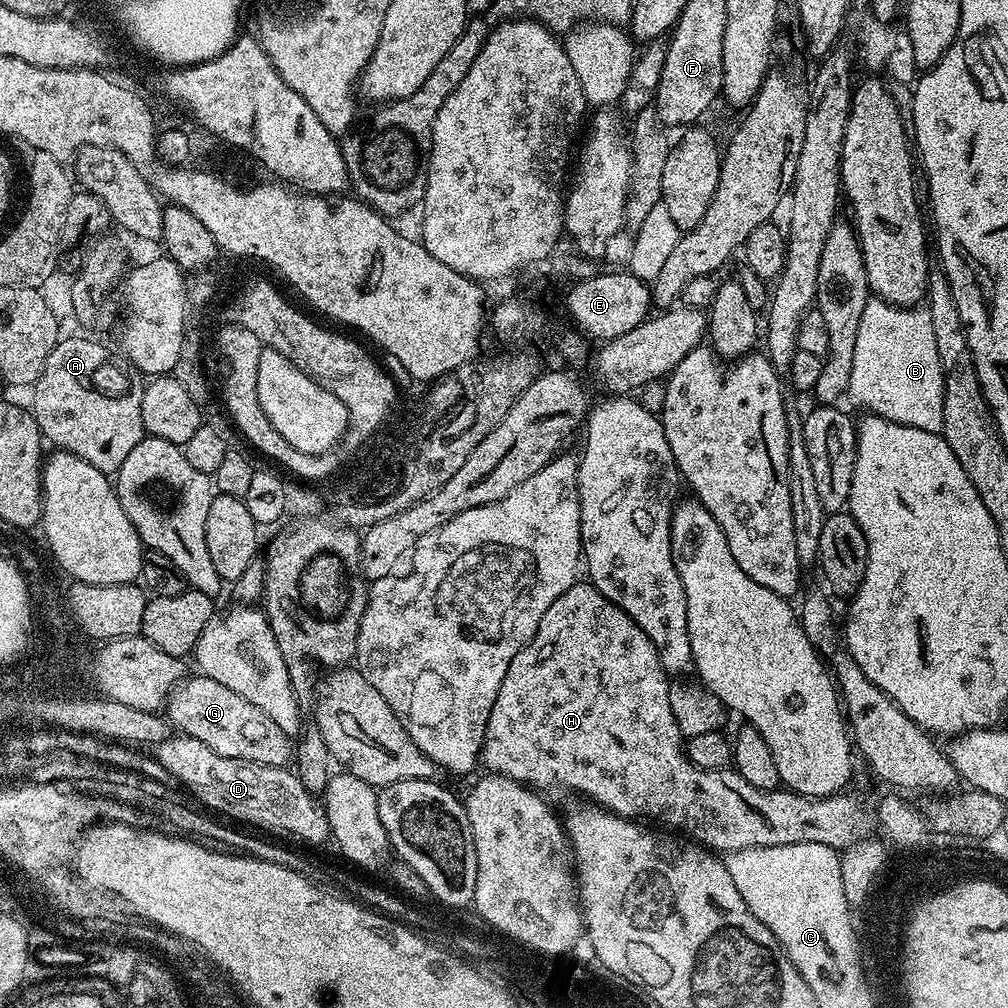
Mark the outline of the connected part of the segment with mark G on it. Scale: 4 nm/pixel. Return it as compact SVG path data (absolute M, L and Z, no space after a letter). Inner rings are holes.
M191 676L181 680L168 696L166 719L177 733L198 738L198 742L210 746L214 754L222 754L222 758L238 758L279 768L293 759L293 741L267 714L262 714L254 702L246 702L242 694L234 694L234 690L222 686L222 682L214 682L214 678Z

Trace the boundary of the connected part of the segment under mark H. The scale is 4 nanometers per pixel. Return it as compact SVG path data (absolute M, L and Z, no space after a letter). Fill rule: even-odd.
M590 582L572 584L570 590L566 590L566 594L554 598L554 602L550 602L550 610L542 614L542 622L538 622L538 630L532 641L522 650L518 650L518 654L514 654L514 662L510 662L510 670L506 670L506 678L502 678L498 698L494 698L494 710L490 710L490 722L486 722L482 764L489 773L504 775L533 790L569 788L570 791L577 792L580 798L605 808L607 812L613 812L615 816L627 816L628 819L637 822L657 820L658 823L665 824L665 826L660 825L665 829L677 828L678 831L685 832L680 834L720 854L737 852L743 848L765 848L787 844L825 844L831 848L843 850L848 845L855 844L861 835L860 804L856 800L851 800L848 794L813 798L799 796L796 792L787 790L763 792L758 790L758 786L750 786L750 782L746 782L746 778L742 778L731 767L702 769L696 766L685 752L685 741L682 739L674 712L670 708L670 676L664 671L656 647L617 604L607 600Z

